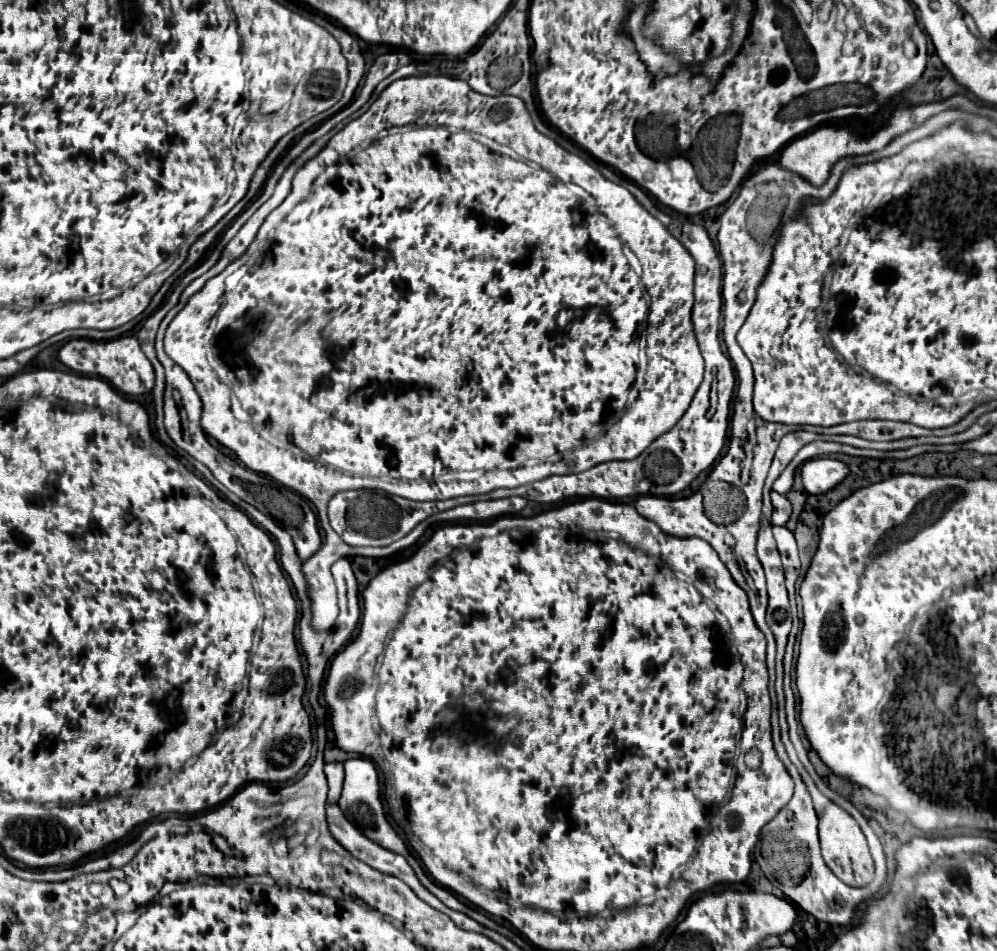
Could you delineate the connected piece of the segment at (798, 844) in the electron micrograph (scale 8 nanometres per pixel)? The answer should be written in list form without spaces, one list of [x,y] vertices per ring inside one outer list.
[[[778,728],[774,730],[774,748],[778,758],[784,762],[788,774],[792,776],[796,788],[794,788],[794,796],[792,800],[776,814],[776,818],[772,822],[768,822],[762,830],[760,830],[760,852],[762,858],[768,862],[770,866],[770,874],[776,880],[776,886],[794,902],[798,904],[802,910],[806,910],[808,914],[812,914],[814,918],[828,922],[828,924],[840,924],[840,926],[848,926],[856,914],[856,908],[866,902],[868,898],[872,898],[886,882],[886,858],[884,852],[876,852],[870,850],[875,863],[875,878],[872,884],[864,886],[864,888],[848,888],[844,882],[840,882],[838,878],[834,878],[832,870],[824,864],[822,854],[820,854],[820,844],[818,844],[818,832],[816,832],[816,812],[810,800],[810,794],[800,778],[800,774],[796,772],[796,768],[792,766],[792,762],[786,756],[786,750],[780,742],[780,734]]]

